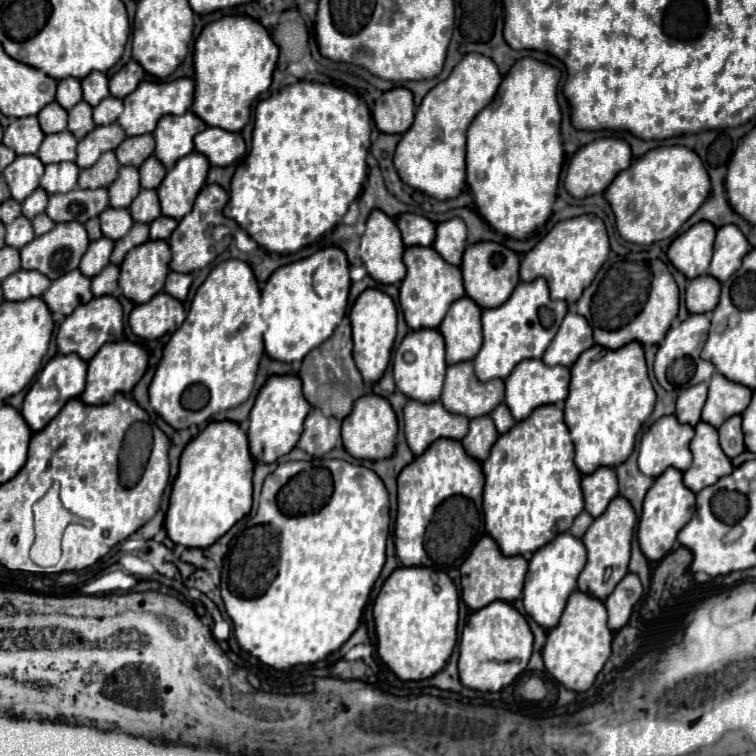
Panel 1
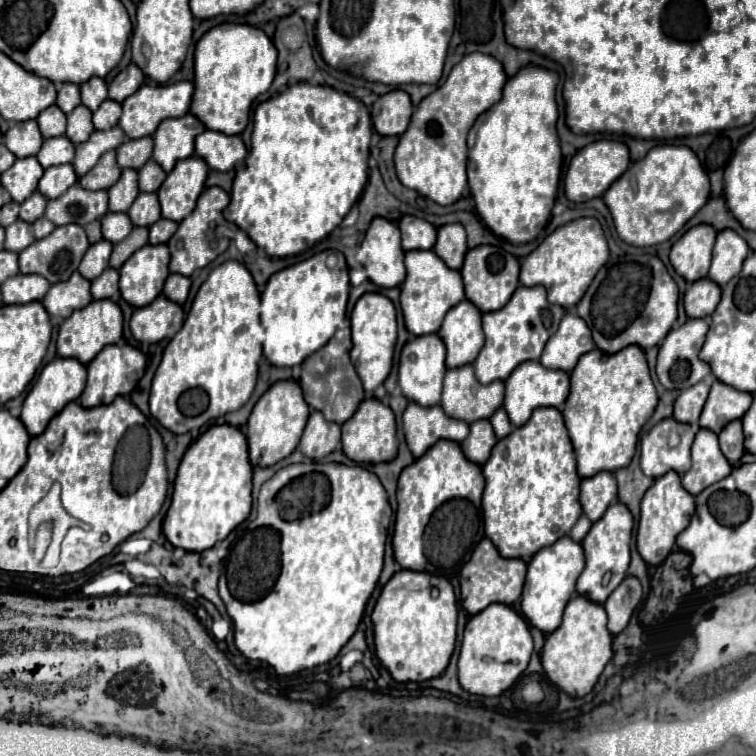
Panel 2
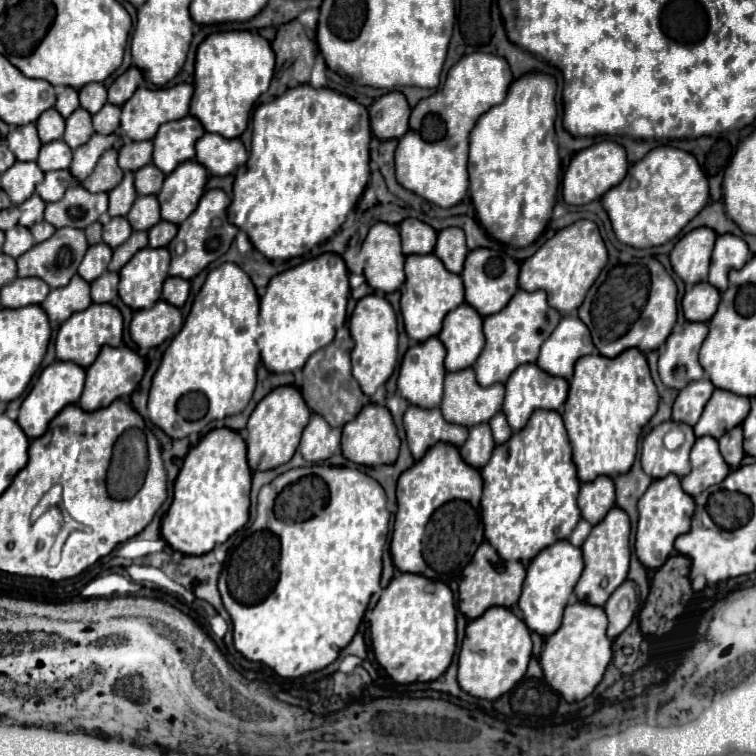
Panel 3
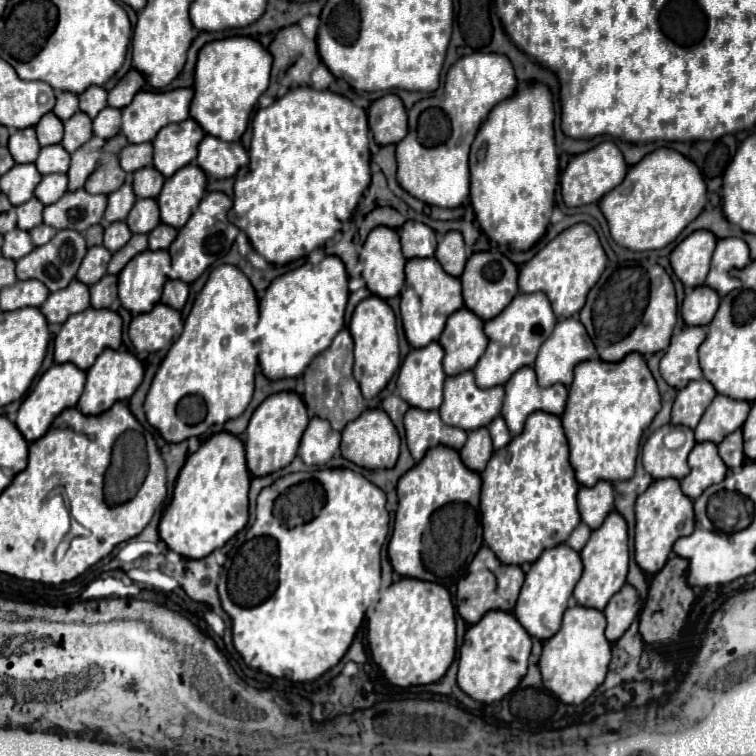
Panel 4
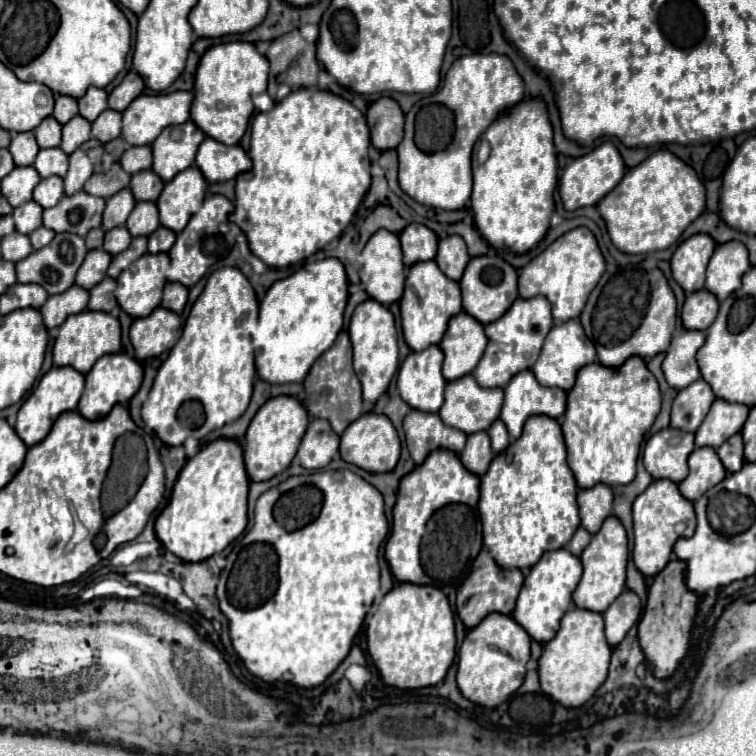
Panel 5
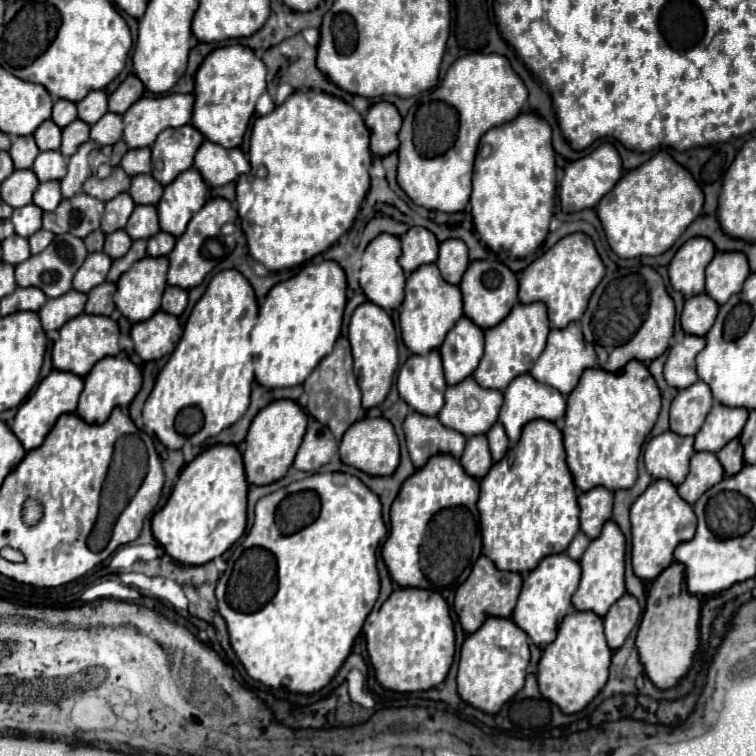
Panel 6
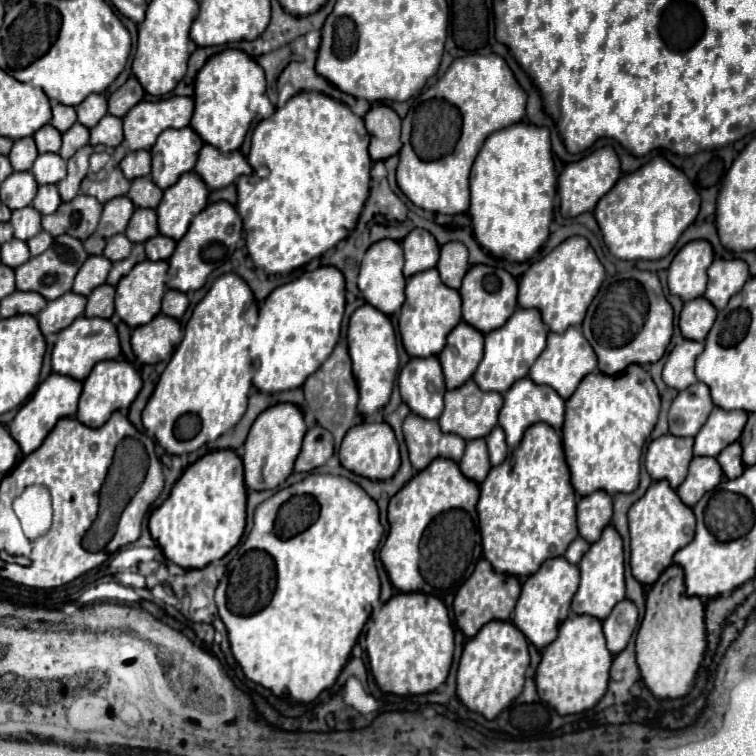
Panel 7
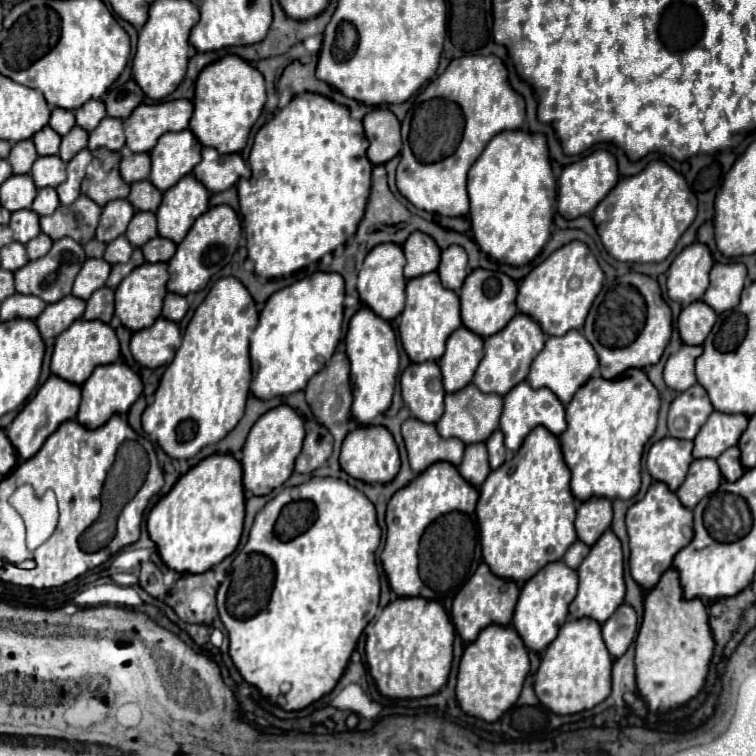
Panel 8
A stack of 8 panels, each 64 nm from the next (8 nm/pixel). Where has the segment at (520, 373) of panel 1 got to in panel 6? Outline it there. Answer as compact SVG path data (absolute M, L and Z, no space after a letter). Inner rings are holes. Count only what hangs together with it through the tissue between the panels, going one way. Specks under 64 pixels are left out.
M522 374L518 378L514 378L510 382L510 386L504 390L504 404L500 408L500 424L504 426L506 434L508 434L508 440L512 444L518 442L520 434L522 434L522 428L530 422L530 420L550 420L550 422L556 422L564 416L564 410L566 410L566 398L552 386L544 386L540 382L536 382L530 374Z

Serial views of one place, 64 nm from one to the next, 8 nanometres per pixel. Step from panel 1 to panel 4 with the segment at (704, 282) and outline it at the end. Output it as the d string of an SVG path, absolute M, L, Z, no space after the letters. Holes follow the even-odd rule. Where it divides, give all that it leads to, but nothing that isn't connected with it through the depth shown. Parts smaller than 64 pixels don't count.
M698 286L686 292L686 298L682 302L682 318L688 326L708 326L718 310L720 296L708 288Z

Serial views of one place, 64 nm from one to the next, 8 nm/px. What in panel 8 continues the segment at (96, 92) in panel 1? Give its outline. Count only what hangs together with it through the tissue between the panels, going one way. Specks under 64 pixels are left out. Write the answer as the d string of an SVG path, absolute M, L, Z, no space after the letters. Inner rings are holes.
M88 100L84 106L74 110L74 114L76 114L76 124L86 132L92 132L106 116L106 108L102 100Z

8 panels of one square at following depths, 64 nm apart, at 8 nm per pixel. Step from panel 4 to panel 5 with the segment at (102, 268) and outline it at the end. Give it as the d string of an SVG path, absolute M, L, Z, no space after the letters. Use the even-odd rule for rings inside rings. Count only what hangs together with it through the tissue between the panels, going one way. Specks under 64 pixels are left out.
M90 250L86 254L84 264L80 266L80 270L76 274L76 286L90 290L98 282L102 282L106 278L106 270L110 266L110 260L112 260L112 256L106 250Z

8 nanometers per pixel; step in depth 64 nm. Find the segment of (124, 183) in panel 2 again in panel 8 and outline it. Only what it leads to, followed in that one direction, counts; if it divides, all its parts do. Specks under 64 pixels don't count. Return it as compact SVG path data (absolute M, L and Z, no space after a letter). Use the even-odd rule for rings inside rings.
M112 200L104 206L102 216L100 216L100 224L96 230L96 238L104 244L112 242L114 238L122 236L124 230L128 228L128 222L134 216L134 208L128 200Z

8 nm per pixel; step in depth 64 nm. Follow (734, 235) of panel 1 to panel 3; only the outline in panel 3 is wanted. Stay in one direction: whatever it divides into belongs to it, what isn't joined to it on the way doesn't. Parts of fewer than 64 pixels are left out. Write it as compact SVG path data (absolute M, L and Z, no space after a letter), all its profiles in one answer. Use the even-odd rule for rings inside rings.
M732 234L718 236L716 246L714 246L714 254L712 254L708 282L712 286L716 286L720 292L724 292L728 288L730 268L740 270L744 266L744 262L748 262L748 256L750 256L748 244L742 238L732 236Z

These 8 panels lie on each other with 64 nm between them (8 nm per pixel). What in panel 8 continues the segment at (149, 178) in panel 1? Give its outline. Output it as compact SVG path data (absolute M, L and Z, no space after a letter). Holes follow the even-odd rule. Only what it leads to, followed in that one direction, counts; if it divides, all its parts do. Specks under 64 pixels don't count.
M148 180L134 182L128 202L138 210L138 212L156 212L162 200L162 192L156 190Z

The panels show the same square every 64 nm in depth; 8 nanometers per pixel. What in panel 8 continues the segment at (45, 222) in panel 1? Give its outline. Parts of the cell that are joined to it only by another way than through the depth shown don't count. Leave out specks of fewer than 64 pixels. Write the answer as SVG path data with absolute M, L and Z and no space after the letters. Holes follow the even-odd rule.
M38 234L36 238L32 238L32 240L26 244L26 252L28 252L28 258L30 258L30 260L42 258L44 254L48 254L50 248L52 248L52 240L50 240L46 234Z

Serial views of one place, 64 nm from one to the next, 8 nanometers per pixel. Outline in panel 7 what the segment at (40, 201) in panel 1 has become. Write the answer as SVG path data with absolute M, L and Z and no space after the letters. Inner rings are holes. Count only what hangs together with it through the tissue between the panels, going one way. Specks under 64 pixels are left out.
M26 206L26 208L20 208L20 210L14 210L12 212L12 218L10 218L10 224L14 228L14 238L18 240L28 240L32 236L36 236L38 232L42 232L42 226L40 226L40 212L32 206Z

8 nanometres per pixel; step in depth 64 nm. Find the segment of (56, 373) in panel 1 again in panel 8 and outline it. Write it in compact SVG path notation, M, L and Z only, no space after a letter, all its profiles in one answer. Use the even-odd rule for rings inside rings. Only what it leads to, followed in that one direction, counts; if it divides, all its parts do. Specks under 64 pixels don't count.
M50 376L40 390L36 392L34 400L28 400L28 404L20 410L20 414L16 416L16 420L10 424L10 428L6 430L8 440L12 442L12 446L16 448L18 456L22 460L32 458L44 444L44 440L66 420L74 420L80 406L80 386L66 382L58 376Z

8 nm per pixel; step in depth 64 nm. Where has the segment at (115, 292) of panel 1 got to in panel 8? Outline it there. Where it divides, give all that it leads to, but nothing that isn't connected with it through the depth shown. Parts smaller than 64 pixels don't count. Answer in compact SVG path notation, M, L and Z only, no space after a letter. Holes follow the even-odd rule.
M104 286L86 300L84 320L100 320L108 324L112 316L114 316L114 290Z

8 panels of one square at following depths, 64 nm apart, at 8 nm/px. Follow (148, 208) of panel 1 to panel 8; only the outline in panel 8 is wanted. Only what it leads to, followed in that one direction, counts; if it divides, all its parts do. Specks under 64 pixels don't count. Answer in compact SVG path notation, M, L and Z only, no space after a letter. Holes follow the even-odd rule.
M136 212L126 230L126 238L132 242L132 246L140 248L140 246L144 246L144 242L148 242L156 236L158 236L158 230L156 230L154 212Z

